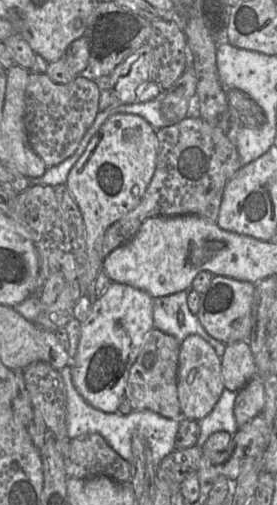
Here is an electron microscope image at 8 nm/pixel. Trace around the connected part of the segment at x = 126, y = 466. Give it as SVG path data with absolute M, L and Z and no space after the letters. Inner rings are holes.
M98 433L70 439L63 454L68 477L89 478L105 475L117 482L129 482L130 463L124 460Z

